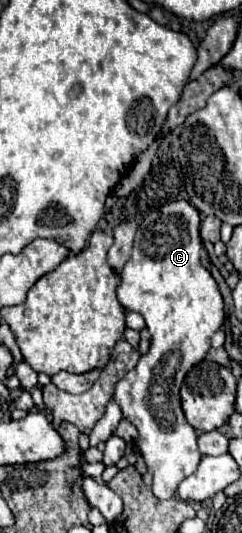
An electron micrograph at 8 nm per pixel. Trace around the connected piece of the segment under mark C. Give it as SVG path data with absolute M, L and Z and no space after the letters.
M172 202L162 206L160 210L150 212L136 232L134 250L122 270L122 284L118 286L120 304L126 310L134 310L144 316L146 326L152 332L152 340L148 352L142 354L138 364L116 384L114 400L122 408L124 418L138 428L136 448L140 456L146 460L148 472L154 476L152 492L158 498L172 498L176 494L178 484L184 478L188 478L192 472L196 472L200 464L202 454L196 446L198 434L186 422L186 416L182 412L180 386L186 374L194 368L194 364L204 360L206 352L210 350L212 334L224 322L224 302L218 284L214 282L212 274L200 264L202 242L200 242L198 226L200 226L200 214L188 202Z

